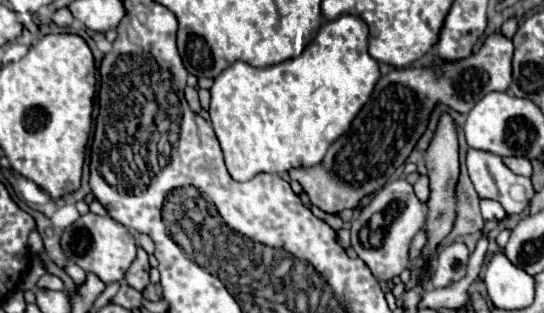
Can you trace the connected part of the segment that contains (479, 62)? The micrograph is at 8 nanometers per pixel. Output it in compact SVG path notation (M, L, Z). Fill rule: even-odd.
M493 34L485 40L479 52L471 54L465 60L459 60L453 64L437 64L437 68L395 68L391 70L387 76L379 78L369 102L359 110L351 128L331 144L325 158L317 166L311 166L311 168L291 168L289 170L291 180L297 180L303 186L309 200L313 202L313 206L321 208L323 212L337 214L345 208L349 210L357 208L365 196L379 192L385 186L385 182L391 178L391 174L405 162L405 158L411 154L417 140L425 132L429 114L437 102L445 104L451 110L457 110L459 114L467 114L485 94L495 92L495 90L507 92L511 84L511 58L513 58L513 42L507 40L503 34Z

